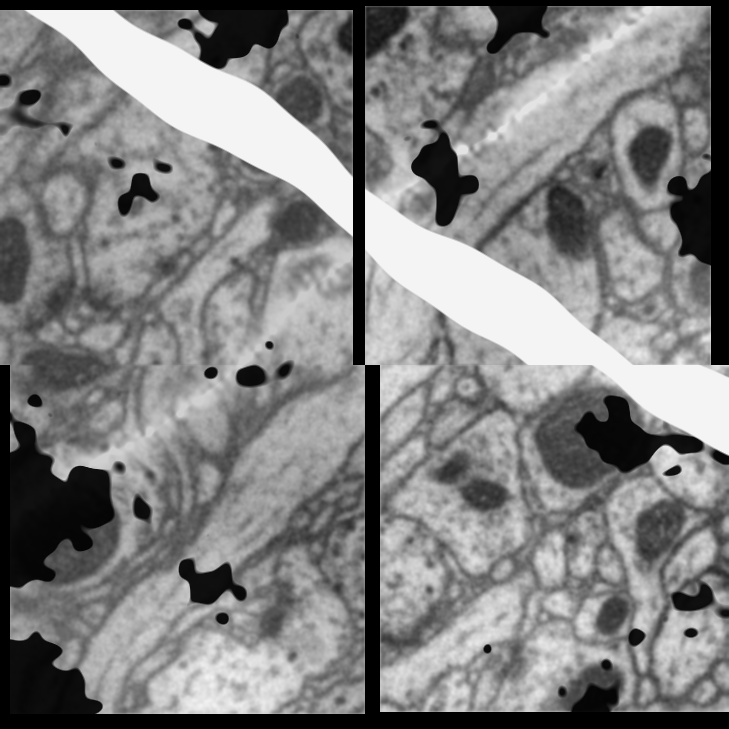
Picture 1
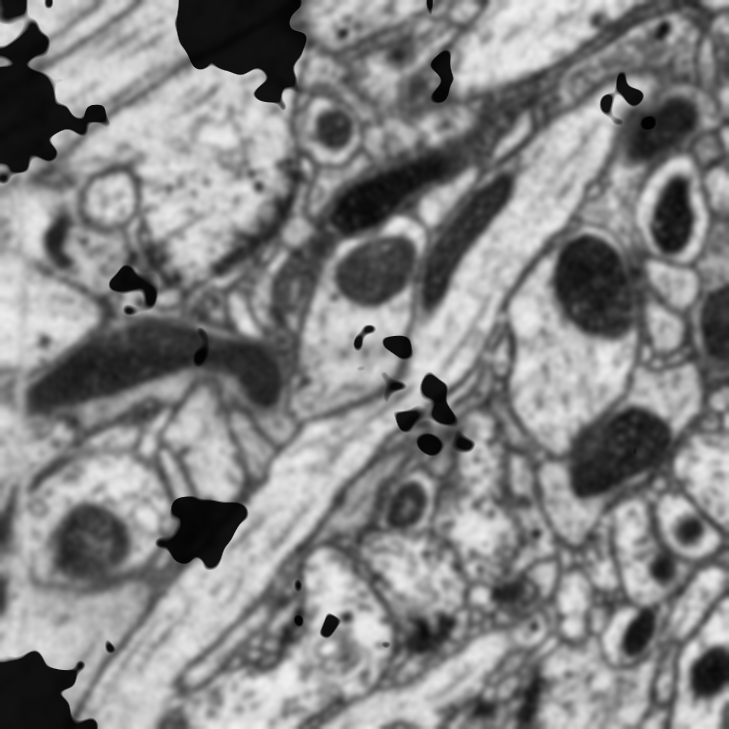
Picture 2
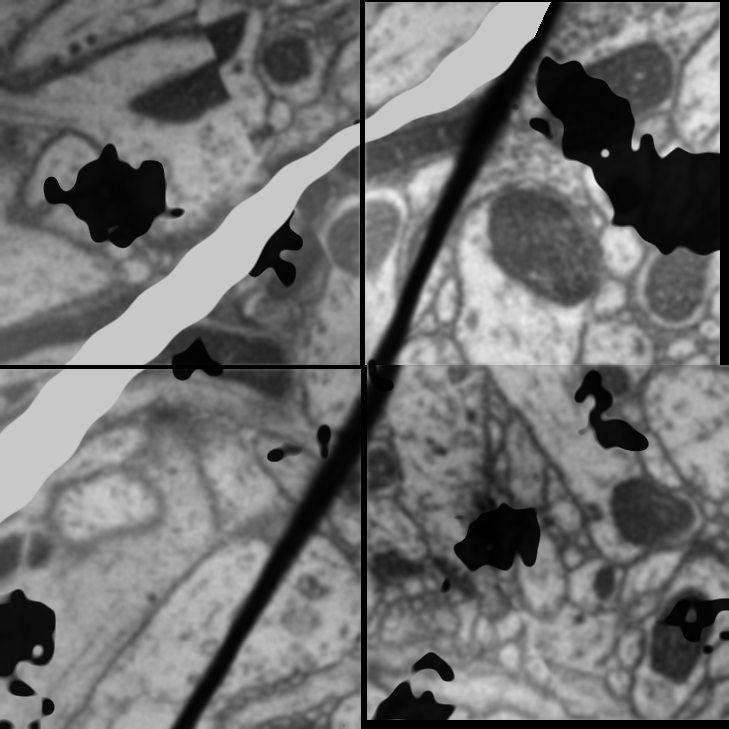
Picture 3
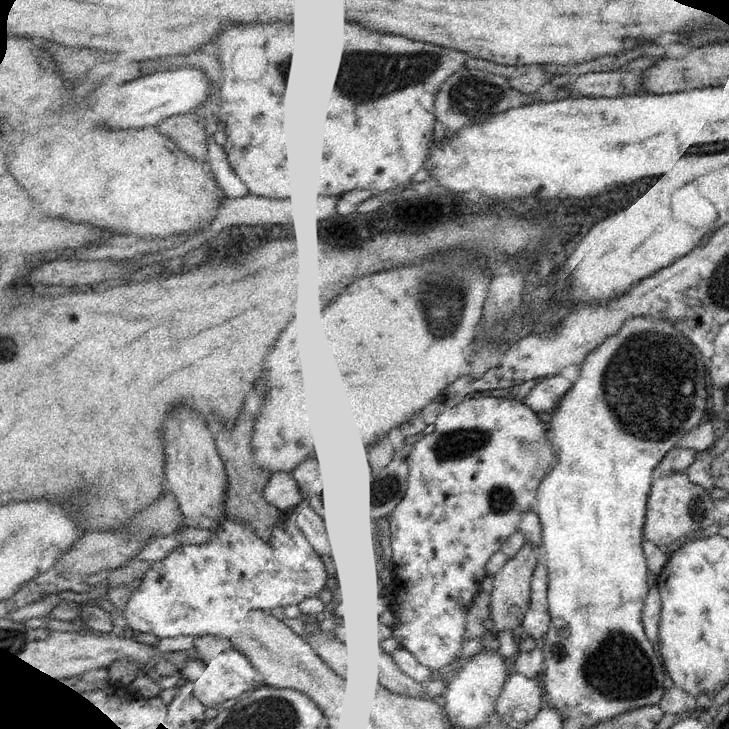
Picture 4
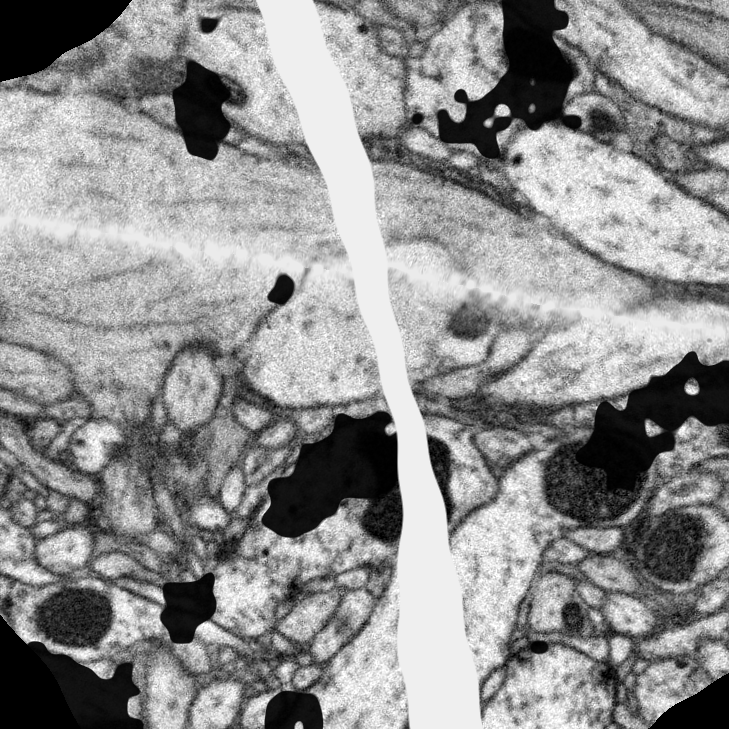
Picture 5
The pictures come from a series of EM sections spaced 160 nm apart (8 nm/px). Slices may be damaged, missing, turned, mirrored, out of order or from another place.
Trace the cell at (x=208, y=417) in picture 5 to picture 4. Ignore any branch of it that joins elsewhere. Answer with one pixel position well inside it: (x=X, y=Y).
(x=196, y=474)

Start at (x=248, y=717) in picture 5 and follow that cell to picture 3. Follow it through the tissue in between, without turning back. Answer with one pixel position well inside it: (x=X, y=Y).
(x=596, y=587)

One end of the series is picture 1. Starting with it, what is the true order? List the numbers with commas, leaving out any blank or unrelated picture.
1, 2, 3, 4, 5

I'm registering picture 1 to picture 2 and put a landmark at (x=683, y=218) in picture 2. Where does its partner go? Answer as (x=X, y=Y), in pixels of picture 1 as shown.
(x=656, y=182)

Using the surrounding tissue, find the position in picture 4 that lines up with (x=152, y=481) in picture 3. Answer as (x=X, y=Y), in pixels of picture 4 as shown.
(x=99, y=352)

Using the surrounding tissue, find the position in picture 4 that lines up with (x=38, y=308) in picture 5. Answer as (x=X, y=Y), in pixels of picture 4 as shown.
(x=48, y=514)

